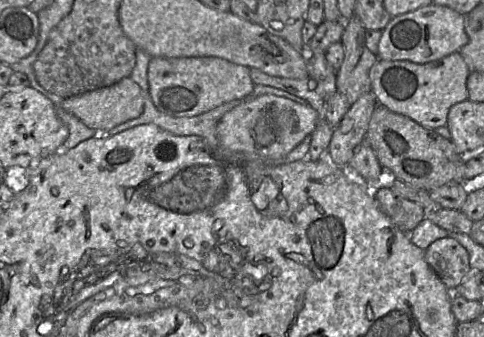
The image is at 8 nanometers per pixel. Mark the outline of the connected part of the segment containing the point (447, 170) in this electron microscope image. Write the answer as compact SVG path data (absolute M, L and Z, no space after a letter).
M380 104L373 110L365 141L390 176L411 186L431 191L449 182L464 182L464 157L457 152L451 139Z

